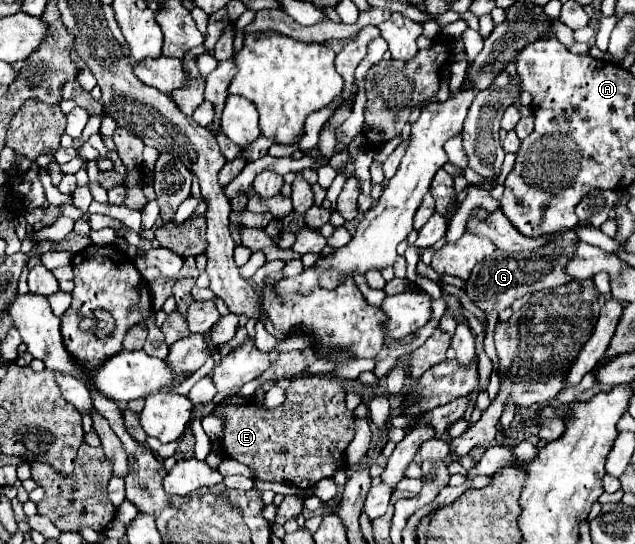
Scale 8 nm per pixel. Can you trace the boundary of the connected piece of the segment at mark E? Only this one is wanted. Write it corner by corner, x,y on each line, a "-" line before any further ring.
297,375
297,377
293,377
293,379
291,379
291,385
289,385
289,389
287,389
287,399
285,399
285,403
279,405
279,407
275,407
275,409
269,409
269,411
267,411
267,409
261,409
261,407
255,405
255,403
253,403
253,405
219,405
219,407
215,407
213,413
225,421
221,445
223,445
227,457
237,459
239,463
247,465
247,467
255,473
255,479
261,479
261,481
289,481
289,483
295,483
295,485
297,485
299,489
303,489
303,491
315,487
323,477
333,477
333,475
335,475
335,471
341,467
341,463
345,463
345,447
351,443
353,433
355,433
355,431
353,431
353,413
347,411
347,407
345,407
345,381
341,381
341,379
331,379
331,377
327,377
327,375
313,375
313,377
309,377
309,375

